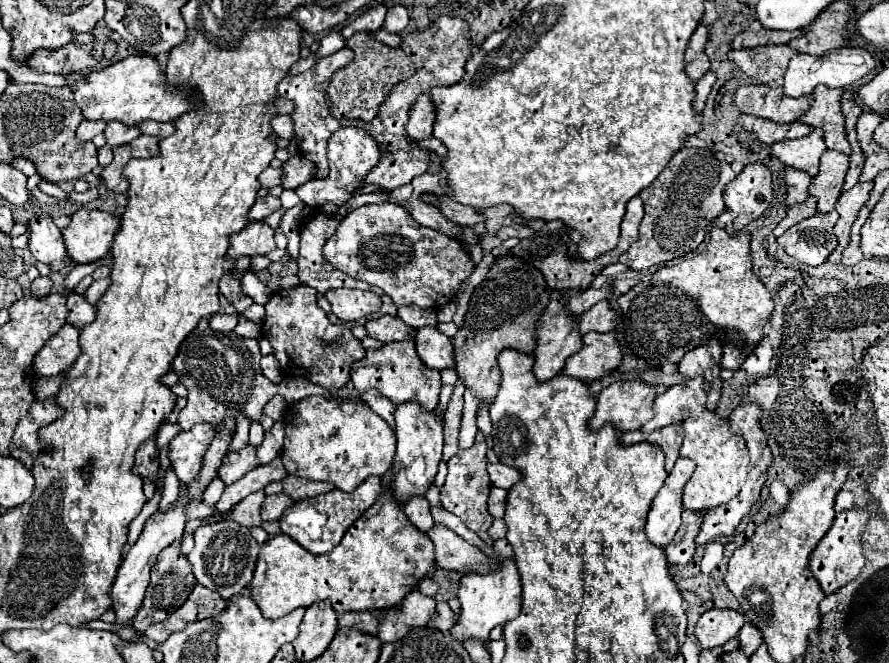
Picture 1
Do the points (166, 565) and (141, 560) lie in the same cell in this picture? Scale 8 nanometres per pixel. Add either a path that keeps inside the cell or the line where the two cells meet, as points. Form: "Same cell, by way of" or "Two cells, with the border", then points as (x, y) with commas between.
Two cells, with the border (130, 623), (143, 603), (146, 589), (150, 584), (151, 570), (157, 561), (158, 555), (166, 547), (171, 546)

